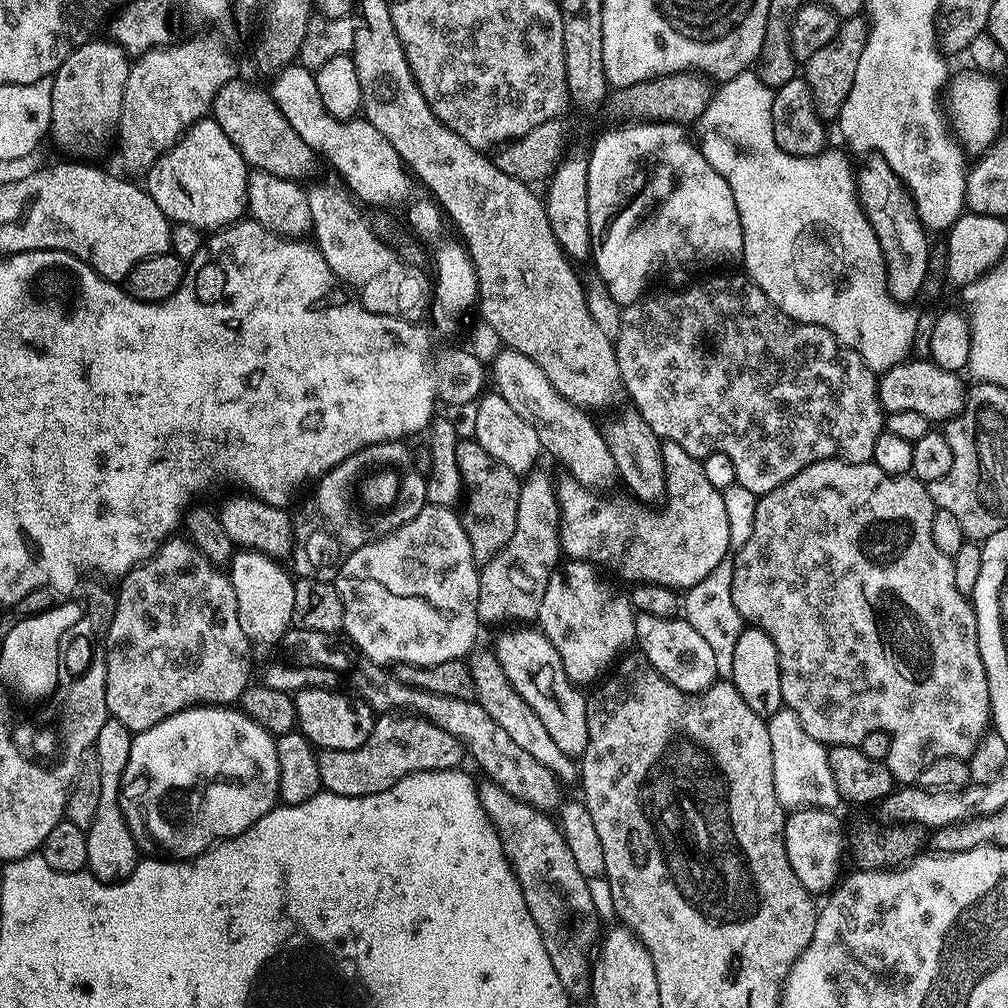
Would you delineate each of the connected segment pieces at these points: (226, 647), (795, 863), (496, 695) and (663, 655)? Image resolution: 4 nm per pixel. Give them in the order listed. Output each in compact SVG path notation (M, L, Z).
M169 538L165 540L155 556L151 556L149 560L145 560L137 568L129 570L119 581L120 592L115 593L116 613L110 622L106 637L102 640L102 645L104 645L102 659L106 666L106 706L108 707L108 715L111 719L122 722L122 726L126 726L129 732L133 734L150 730L150 726L158 726L158 722L162 722L179 712L184 712L188 708L235 705L250 683L250 677L248 677L252 672L252 656L248 653L250 645L246 634L242 634L242 626L238 626L238 602L234 598L234 586L231 579L225 573L223 576L220 573L223 571L206 559L195 544L184 538L181 538L181 540L176 539Z
M798 808L789 811L784 822L786 858L790 858L790 866L798 882L813 894L831 893L842 876L840 859L846 856L846 828L844 832L836 815L835 811L827 808Z
M473 651L466 660L470 678L474 680L475 701L490 714L490 718L502 726L503 730L506 730L510 738L514 738L514 742L518 742L518 746L522 746L522 750L526 750L530 754L530 758L542 762L544 766L556 773L561 781L575 781L578 776L577 761L573 757L562 754L562 750L558 750L554 738L550 738L546 726L542 726L542 721L538 719L538 714L534 714L534 710L530 710L526 698L522 698L522 694L518 694L518 690L514 690L510 678L506 676L506 670L502 670L502 666L498 662L495 651L480 651Z
M639 614L636 617L636 638L638 651L648 659L648 664L666 682L678 686L683 692L705 692L711 684L717 683L714 650L702 639L684 619L654 618L654 614Z

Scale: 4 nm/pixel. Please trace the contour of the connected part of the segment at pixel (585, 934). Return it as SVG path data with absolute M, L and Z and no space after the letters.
M481 783L478 791L488 817L500 833L504 852L515 870L527 909L542 934L559 981L573 1001L586 1000L592 992L594 953L601 935L600 909L593 900L589 879L575 865L559 825L551 815L511 796L496 783Z

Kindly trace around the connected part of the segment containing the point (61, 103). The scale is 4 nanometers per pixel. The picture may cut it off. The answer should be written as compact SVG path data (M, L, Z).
M93 38L78 46L62 62L62 66L52 76L52 126L50 140L53 140L64 152L69 152L72 158L96 158L104 148L108 139L113 139L117 131L122 102L126 90L126 78L130 67L130 57L119 44L111 39Z

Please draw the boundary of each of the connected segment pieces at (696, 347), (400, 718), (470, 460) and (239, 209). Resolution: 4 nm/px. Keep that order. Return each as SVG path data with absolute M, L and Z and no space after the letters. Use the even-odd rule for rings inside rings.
M716 274L713 280L704 280L701 284L692 284L685 292L664 292L661 296L645 295L643 298L636 300L632 304L625 304L621 314L621 329L614 339L616 345L616 361L618 362L618 370L620 371L620 382L623 391L628 391L631 407L642 414L642 418L650 426L650 430L654 430L654 434L660 437L661 441L670 444L680 444L682 450L686 450L686 454L703 458L712 452L724 452L730 458L730 462L734 462L734 470L736 471L736 483L746 486L746 490L750 490L757 498L764 496L770 490L777 488L779 484L785 484L790 478L794 478L801 472L807 464L813 464L819 460L831 460L839 458L848 460L852 464L867 464L871 461L874 454L874 442L878 442L878 434L885 431L884 417L886 415L883 408L880 406L880 389L878 387L877 373L871 372L866 366L866 362L857 352L845 348L843 344L839 344L834 338L834 334L830 334L830 330L826 330L822 326L814 326L813 324L803 324L794 318L787 316L784 311L778 306L774 306L774 302L770 302L770 298L766 298L766 294L762 294L762 290L757 284L751 283L747 275L739 274L740 276L720 276L724 274Z
M380 714L362 746L354 750L325 748L317 751L316 758L320 783L327 791L339 796L369 796L390 790L412 772L459 769L466 760L466 748L459 739L421 715Z
M475 438L457 439L458 470L464 483L462 491L462 519L466 538L470 538L470 550L474 554L477 565L489 564L514 538L514 530L518 522L518 494L521 477L510 466L502 466L498 458L486 454Z
M205 118L193 124L169 152L162 153L152 163L152 167L146 173L146 179L148 179L146 191L168 215L169 221L189 224L201 230L219 230L227 228L229 224L237 223L245 215L248 203L249 171L249 165L245 164L234 142L226 138L222 126L218 126L216 120Z

